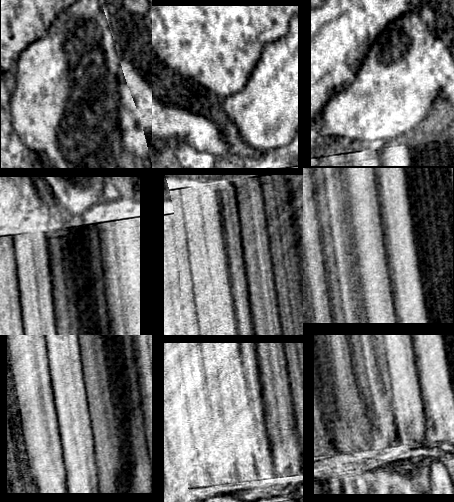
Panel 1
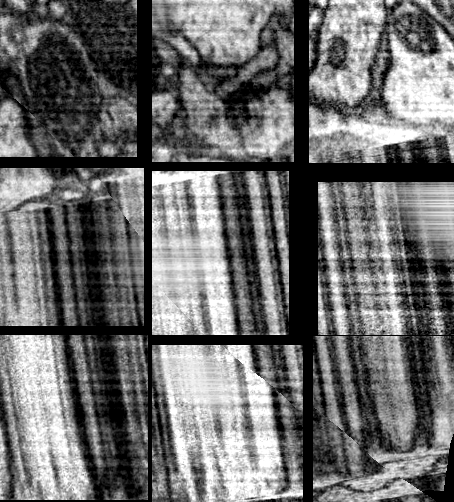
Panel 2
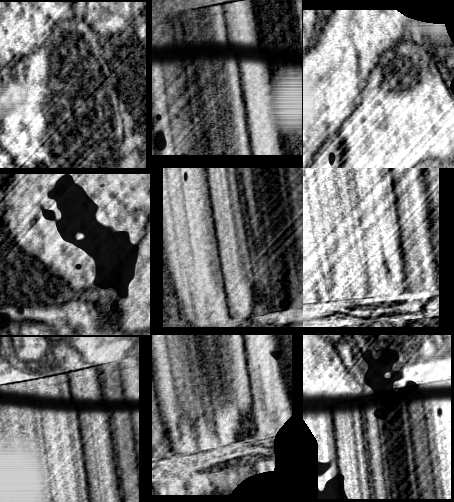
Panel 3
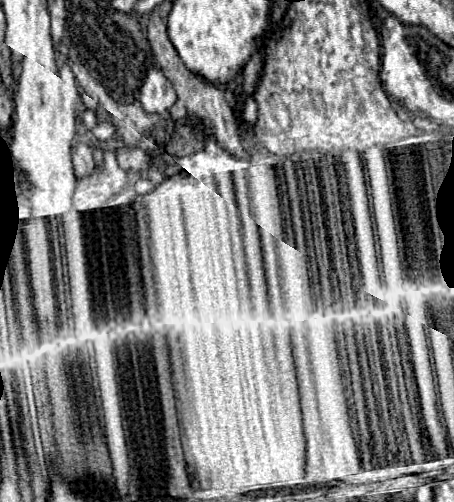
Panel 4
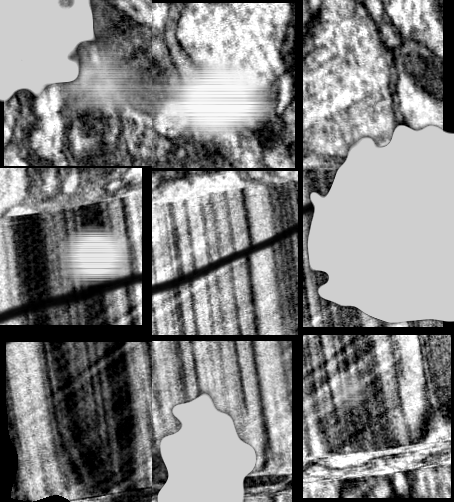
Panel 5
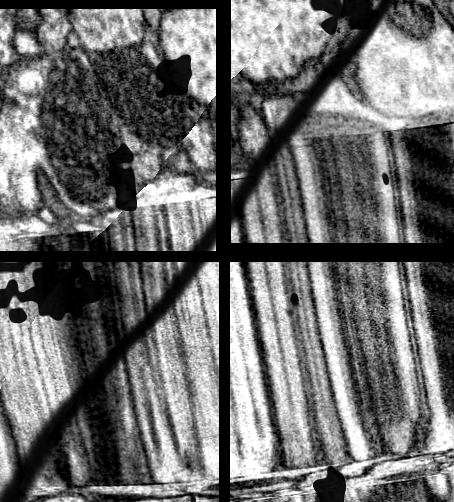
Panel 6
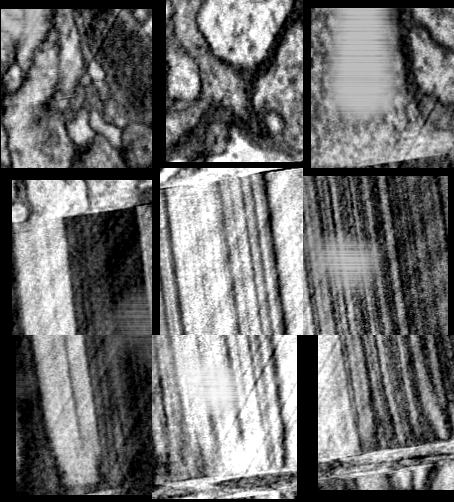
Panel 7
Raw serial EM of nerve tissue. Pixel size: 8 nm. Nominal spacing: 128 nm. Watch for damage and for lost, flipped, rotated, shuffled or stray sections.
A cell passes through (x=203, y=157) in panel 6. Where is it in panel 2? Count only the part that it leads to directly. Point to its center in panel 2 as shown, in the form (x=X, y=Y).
(x=161, y=105)

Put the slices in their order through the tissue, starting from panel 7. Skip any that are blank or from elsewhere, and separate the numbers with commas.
7, 4, 5, 2, 6, 3, 1

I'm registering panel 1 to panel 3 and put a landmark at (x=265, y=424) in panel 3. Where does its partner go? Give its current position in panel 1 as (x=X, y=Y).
(x=437, y=427)

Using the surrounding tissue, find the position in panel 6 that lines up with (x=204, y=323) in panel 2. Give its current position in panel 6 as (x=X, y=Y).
(x=209, y=315)

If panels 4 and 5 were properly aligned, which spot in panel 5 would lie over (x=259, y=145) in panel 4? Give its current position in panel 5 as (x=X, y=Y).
(x=273, y=161)

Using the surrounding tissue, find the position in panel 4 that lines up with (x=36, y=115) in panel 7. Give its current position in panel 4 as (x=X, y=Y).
(x=38, y=114)

